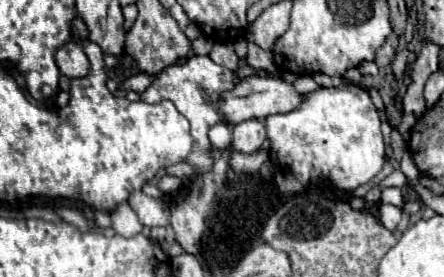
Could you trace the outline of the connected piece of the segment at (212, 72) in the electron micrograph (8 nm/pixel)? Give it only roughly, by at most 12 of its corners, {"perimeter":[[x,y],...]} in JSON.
{"perimeter":[[210,57],[170,65],[142,101],[170,99],[190,121],[200,173],[214,163],[208,131],[234,73]]}

